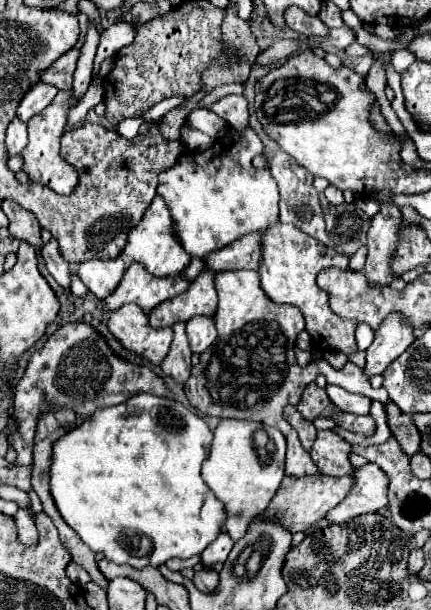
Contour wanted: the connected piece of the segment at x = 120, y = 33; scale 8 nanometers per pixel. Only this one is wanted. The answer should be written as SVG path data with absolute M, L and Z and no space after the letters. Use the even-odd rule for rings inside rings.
M127 22L115 23L105 29L94 59L92 75L99 73L100 65L105 58L114 57L121 48L132 44L135 33L135 26Z

